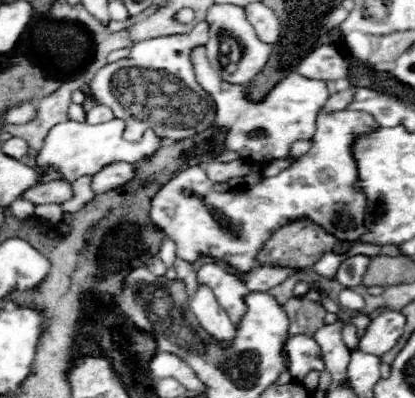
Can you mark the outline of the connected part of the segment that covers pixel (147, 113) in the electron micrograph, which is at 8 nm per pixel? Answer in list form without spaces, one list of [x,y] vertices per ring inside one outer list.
[[[201,21],[189,35],[167,35],[139,41],[129,49],[129,57],[97,71],[91,81],[91,95],[97,103],[109,105],[119,119],[125,119],[125,137],[131,139],[131,143],[137,143],[147,129],[155,129],[163,141],[179,141],[197,135],[215,123],[215,103],[211,95],[199,87],[191,67],[191,47],[205,45],[207,39],[209,25],[207,21]]]

